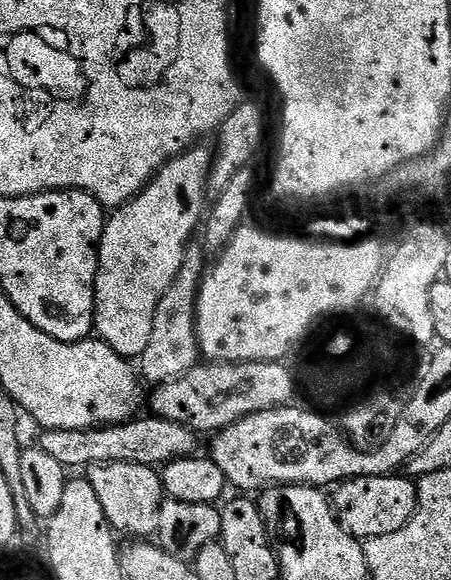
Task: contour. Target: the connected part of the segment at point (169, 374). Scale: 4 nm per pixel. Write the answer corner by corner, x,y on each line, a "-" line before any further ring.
187,257
182,262
182,268
170,290
164,293
164,297
160,297
160,305
156,305
156,317
152,321
152,337
140,357
141,378
145,382
147,379
150,385
178,379
186,375
200,361
197,338
197,294
203,278
204,266
202,267
201,261

